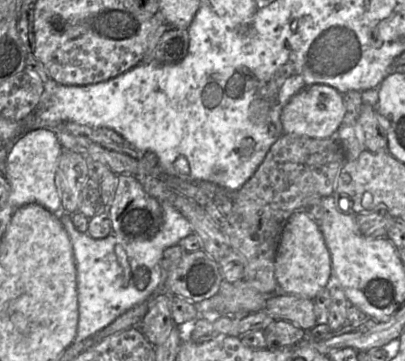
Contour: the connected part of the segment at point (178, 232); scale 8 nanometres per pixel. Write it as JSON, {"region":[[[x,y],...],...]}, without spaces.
{"region":[[[161,202],[160,205],[162,225],[156,235],[149,240],[123,240],[113,232],[104,239],[94,239],[87,232],[82,233],[75,228],[72,214],[67,212],[58,214],[71,240],[77,271],[79,319],[75,342],[93,337],[127,310],[153,297],[163,287],[166,272],[162,269],[161,259],[164,250],[178,245],[181,239],[194,231],[190,222],[175,207],[168,202]]]}

